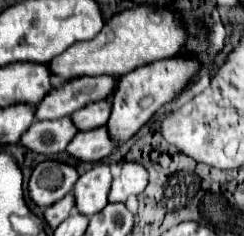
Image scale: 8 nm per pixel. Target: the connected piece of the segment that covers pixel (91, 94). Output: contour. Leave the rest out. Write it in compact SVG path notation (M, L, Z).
M109 75L101 77L77 77L77 81L69 81L69 85L61 85L61 89L51 89L49 95L35 107L35 119L61 119L73 115L75 109L83 109L85 105L101 99L109 99L115 89L115 79Z

